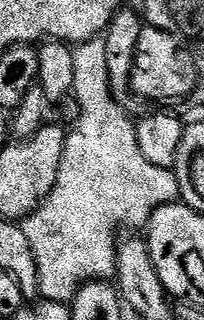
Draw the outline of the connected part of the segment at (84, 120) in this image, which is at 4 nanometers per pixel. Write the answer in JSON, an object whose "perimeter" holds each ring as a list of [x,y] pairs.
{"perimeter":[[[105,38],[90,39],[73,48],[76,61],[73,97],[79,103],[78,118],[73,120],[60,161],[60,173],[52,193],[21,224],[36,257],[38,293],[45,302],[69,304],[81,284],[106,281],[115,274],[116,253],[121,227],[145,228],[152,213],[169,203],[179,202],[178,179],[169,167],[152,165],[140,153],[136,123],[114,99],[108,77],[108,49]]]}

